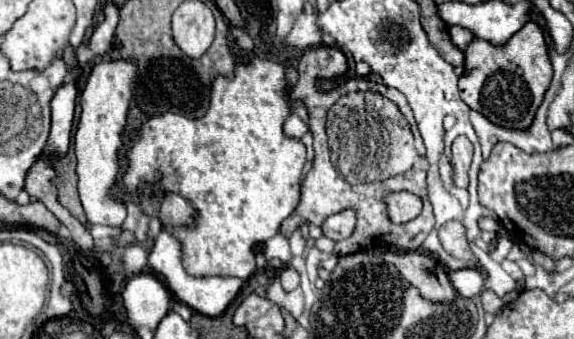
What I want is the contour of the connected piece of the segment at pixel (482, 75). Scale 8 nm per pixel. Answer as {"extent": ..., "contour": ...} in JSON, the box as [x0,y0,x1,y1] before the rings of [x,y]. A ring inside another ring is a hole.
{"extent":[460,20,552,128],"contour":[[[528,20],[502,46],[492,46],[486,40],[472,40],[466,48],[464,74],[460,76],[460,96],[472,108],[488,116],[492,122],[508,128],[526,128],[532,124],[552,78],[552,62],[548,44],[540,24]]]}

